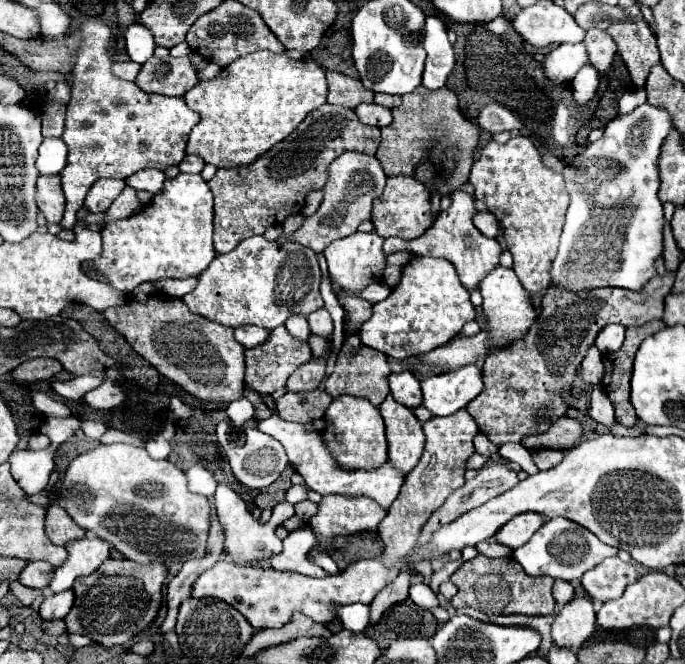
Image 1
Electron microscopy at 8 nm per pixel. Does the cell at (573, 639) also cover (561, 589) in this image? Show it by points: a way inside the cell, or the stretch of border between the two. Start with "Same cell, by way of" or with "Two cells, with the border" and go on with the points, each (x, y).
Two cells, with the border (556, 611), (561, 610), (565, 605), (569, 604), (569, 601), (572, 601), (576, 597)

